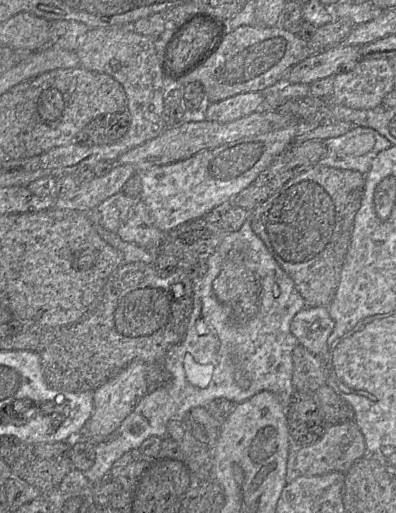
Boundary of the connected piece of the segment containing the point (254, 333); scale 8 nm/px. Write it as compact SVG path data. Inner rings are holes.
M249 212L242 227L237 232L226 234L214 253L208 257L204 275L193 279L193 308L185 336L167 351L162 362L170 380L155 391L146 393L120 426L96 443L94 464L84 472L91 484L110 474L118 459L128 451L139 449L147 438L168 436L169 421L185 419L192 408L206 407L217 398L225 398L238 404L258 392L271 391L279 397L286 410L294 391L292 351L298 345L290 326L293 317L306 308L305 300L275 259L270 259L268 276L259 278L262 285L260 307L248 321L237 321L231 309L218 300L212 286L233 243L252 238L253 233ZM236 371L241 371L248 378L250 386L247 389L241 388L235 381Z

